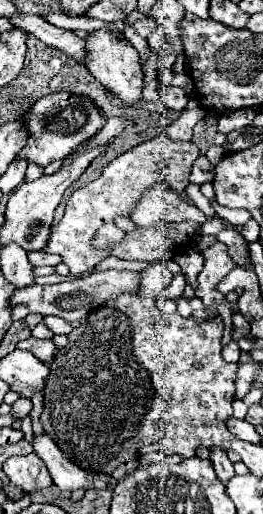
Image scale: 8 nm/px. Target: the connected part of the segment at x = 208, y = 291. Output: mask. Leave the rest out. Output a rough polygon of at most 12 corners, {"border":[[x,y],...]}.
{"border":[[221,242],[205,248],[203,270],[197,276],[195,294],[215,314],[215,304],[229,304],[215,290],[217,282],[235,268]]}

